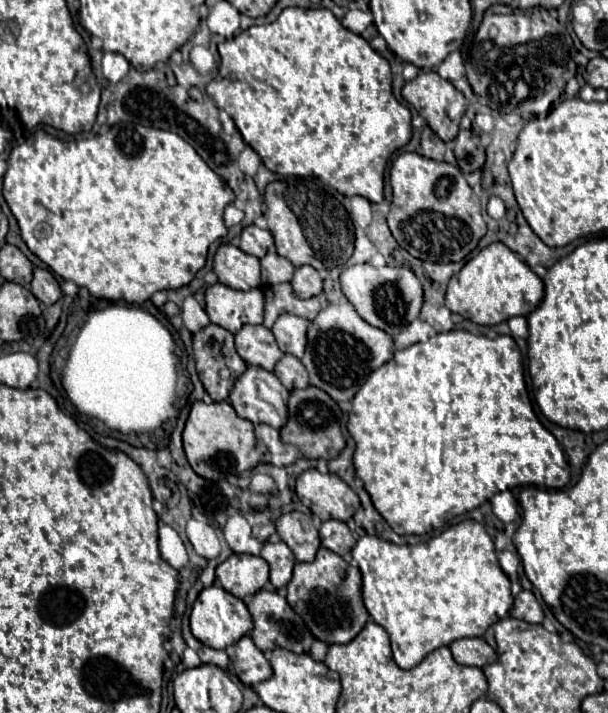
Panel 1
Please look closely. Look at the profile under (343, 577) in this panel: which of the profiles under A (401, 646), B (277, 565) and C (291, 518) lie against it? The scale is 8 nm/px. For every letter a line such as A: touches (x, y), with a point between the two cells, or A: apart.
A: touches (361, 589)
B: touches (291, 576)
C: touches (311, 560)

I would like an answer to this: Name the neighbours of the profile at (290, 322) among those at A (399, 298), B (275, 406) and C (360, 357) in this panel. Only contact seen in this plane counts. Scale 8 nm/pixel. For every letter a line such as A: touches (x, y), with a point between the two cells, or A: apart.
A: apart
B: apart
C: touches (306, 340)

